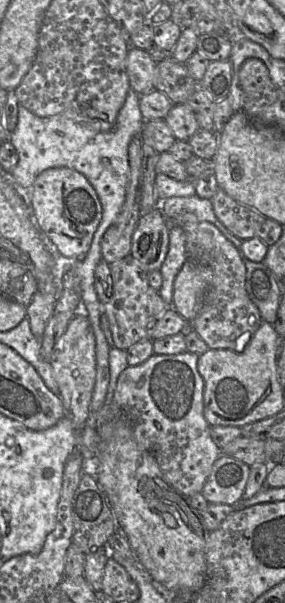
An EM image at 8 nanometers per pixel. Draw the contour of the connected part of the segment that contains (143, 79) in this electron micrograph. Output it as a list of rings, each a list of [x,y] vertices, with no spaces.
[[[130,46],[126,59],[130,88],[139,95],[153,91],[156,65],[148,51]]]

